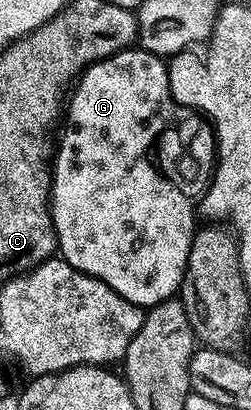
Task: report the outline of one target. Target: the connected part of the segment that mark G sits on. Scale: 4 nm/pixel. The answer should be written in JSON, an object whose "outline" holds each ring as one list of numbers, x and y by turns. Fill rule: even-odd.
{"outline":[[131,46,123,52,112,54,108,58,91,64,73,85,68,96,68,107,64,112,66,129,62,132,62,141,56,144,52,157,52,183,50,185,50,213,54,219,54,229,58,235,58,252,76,270,103,280,116,294,128,298,128,302,137,304,143,310,171,299,181,289,186,273,186,263,190,247,194,241,196,223,194,212,199,211,202,196,210,186,216,167,216,137,209,120,203,118,195,109,186,108,172,98,170,89,170,70,167,61,161,56,154,56,141,46]]}

